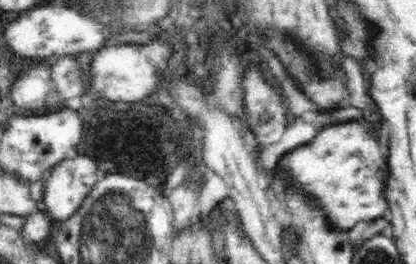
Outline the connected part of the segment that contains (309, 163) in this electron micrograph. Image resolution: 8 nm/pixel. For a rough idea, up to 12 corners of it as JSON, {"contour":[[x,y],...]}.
{"contour":[[373,124],[324,126],[278,161],[337,230],[389,208]]}

